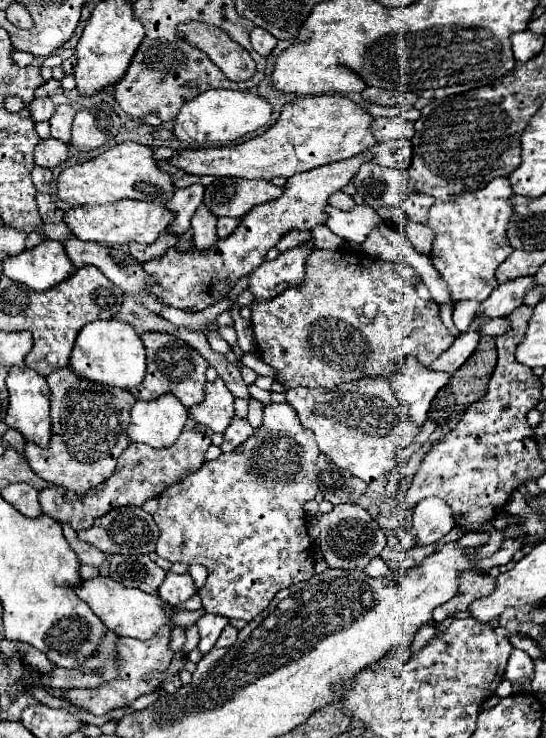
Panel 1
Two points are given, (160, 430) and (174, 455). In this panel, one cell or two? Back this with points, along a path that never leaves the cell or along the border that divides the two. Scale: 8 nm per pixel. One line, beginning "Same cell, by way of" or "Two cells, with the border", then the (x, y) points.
Two cells, with the border (130, 443), (143, 443), (151, 448), (158, 449), (168, 448), (177, 441), (177, 438), (179, 438), (184, 430)

